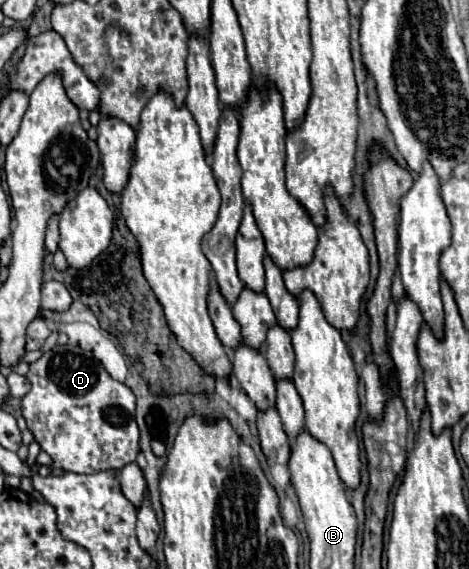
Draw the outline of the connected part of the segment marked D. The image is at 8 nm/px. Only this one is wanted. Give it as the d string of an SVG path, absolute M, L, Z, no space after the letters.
M79 345L77 347L59 347L59 351L51 349L47 353L41 355L41 359L37 359L35 363L29 365L29 373L27 373L27 379L31 383L31 391L21 399L21 411L23 411L23 417L27 419L27 427L31 429L31 433L35 435L35 441L41 445L41 449L53 459L53 467L57 469L63 469L63 471L73 471L73 473L99 473L99 471L107 471L107 469L113 469L113 471L119 471L123 469L127 463L133 463L137 453L139 453L139 427L135 423L135 395L131 393L131 389L121 383L121 381L115 381L107 371L105 367L91 355L87 355Z

